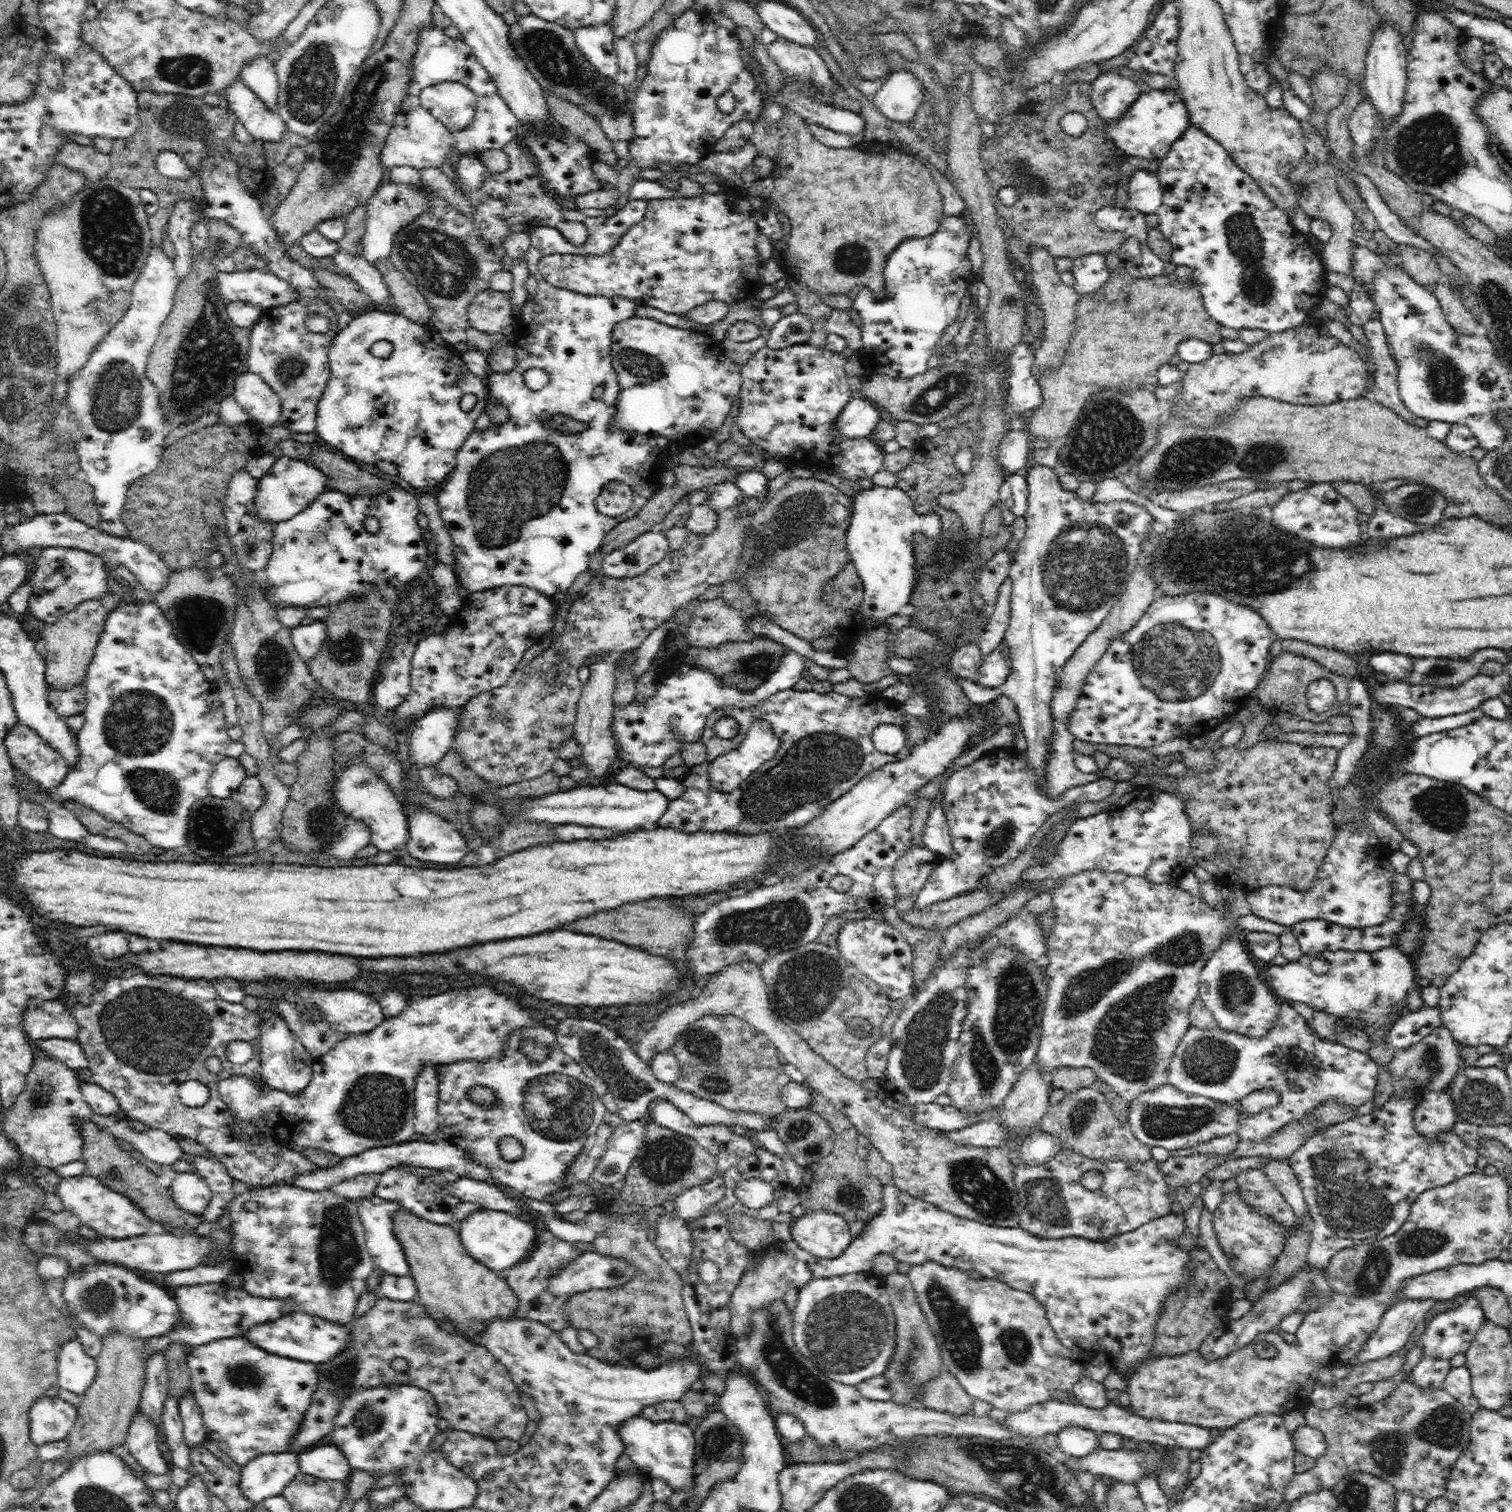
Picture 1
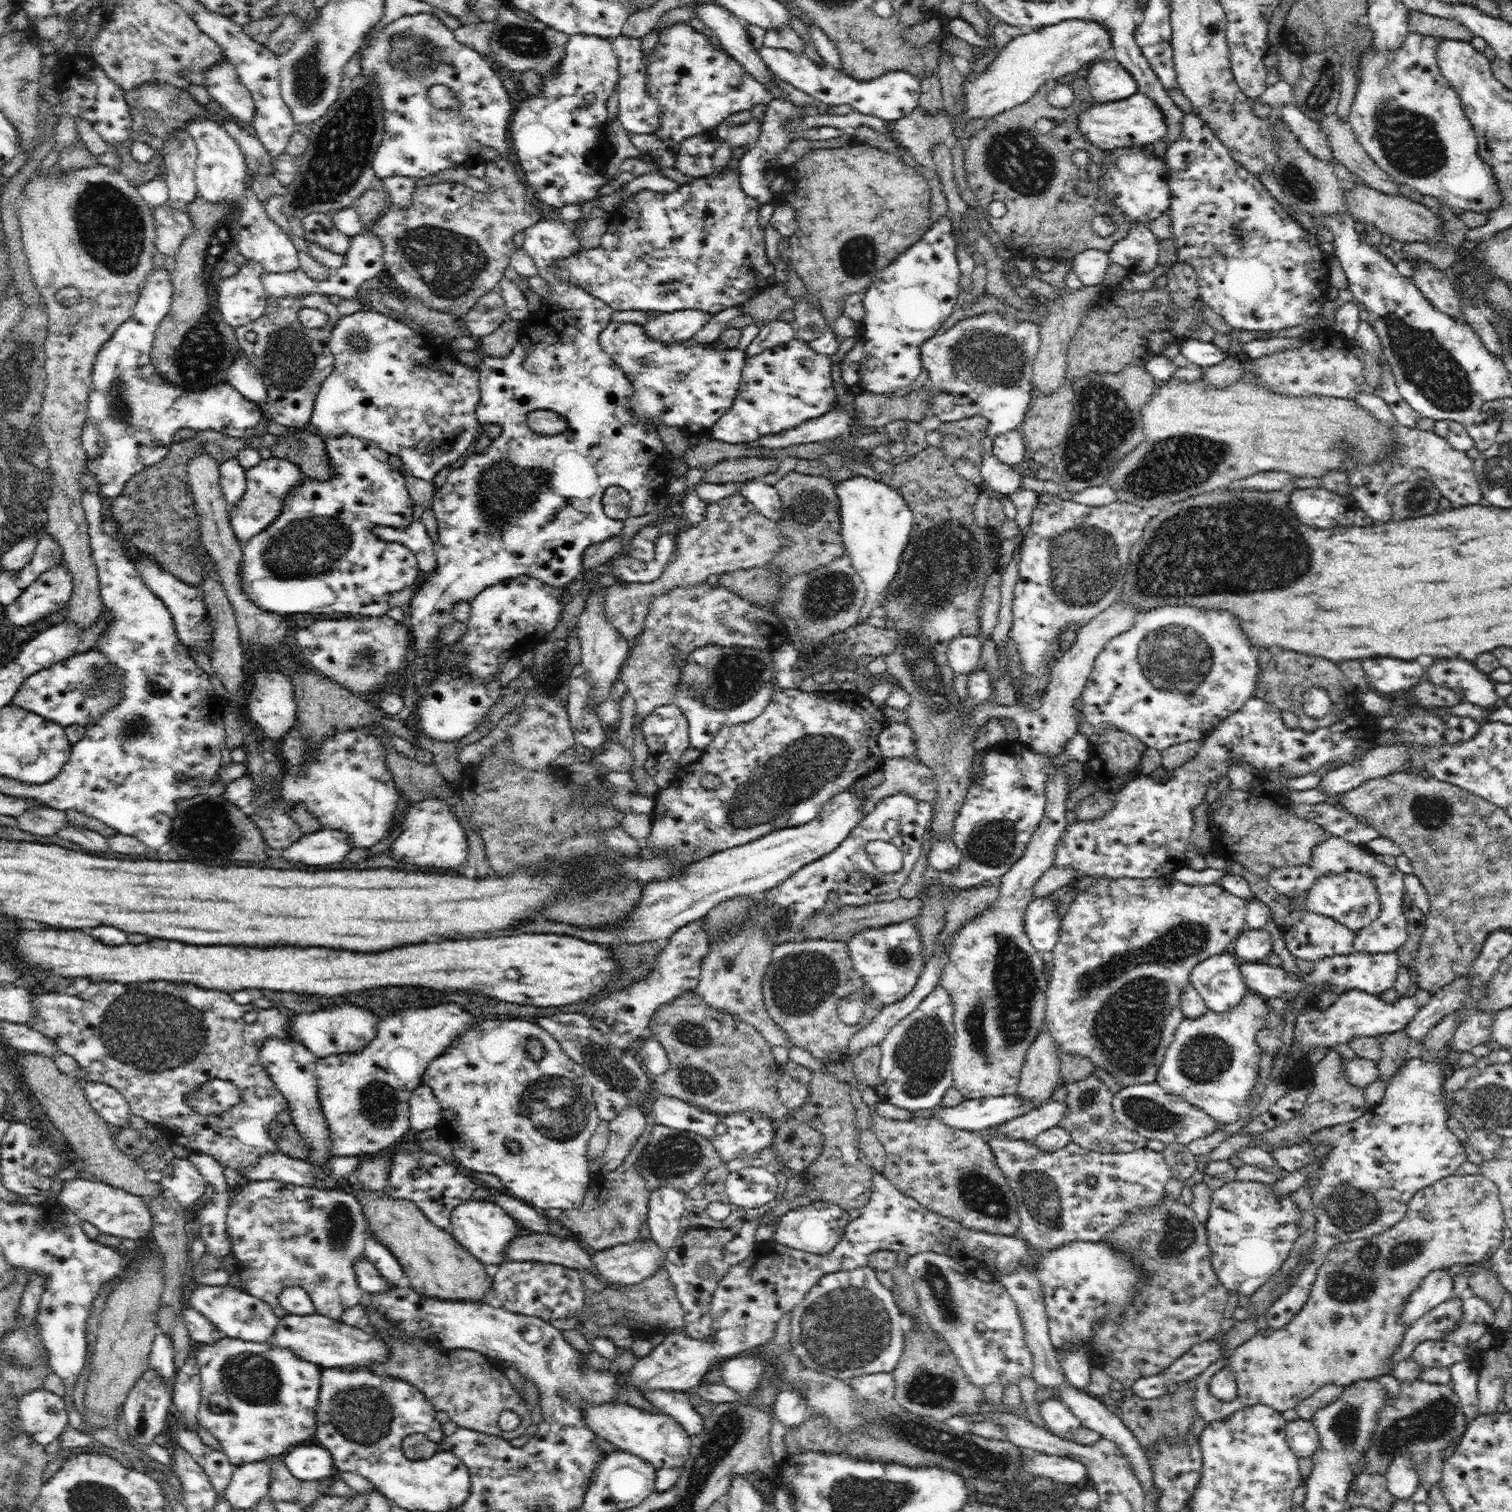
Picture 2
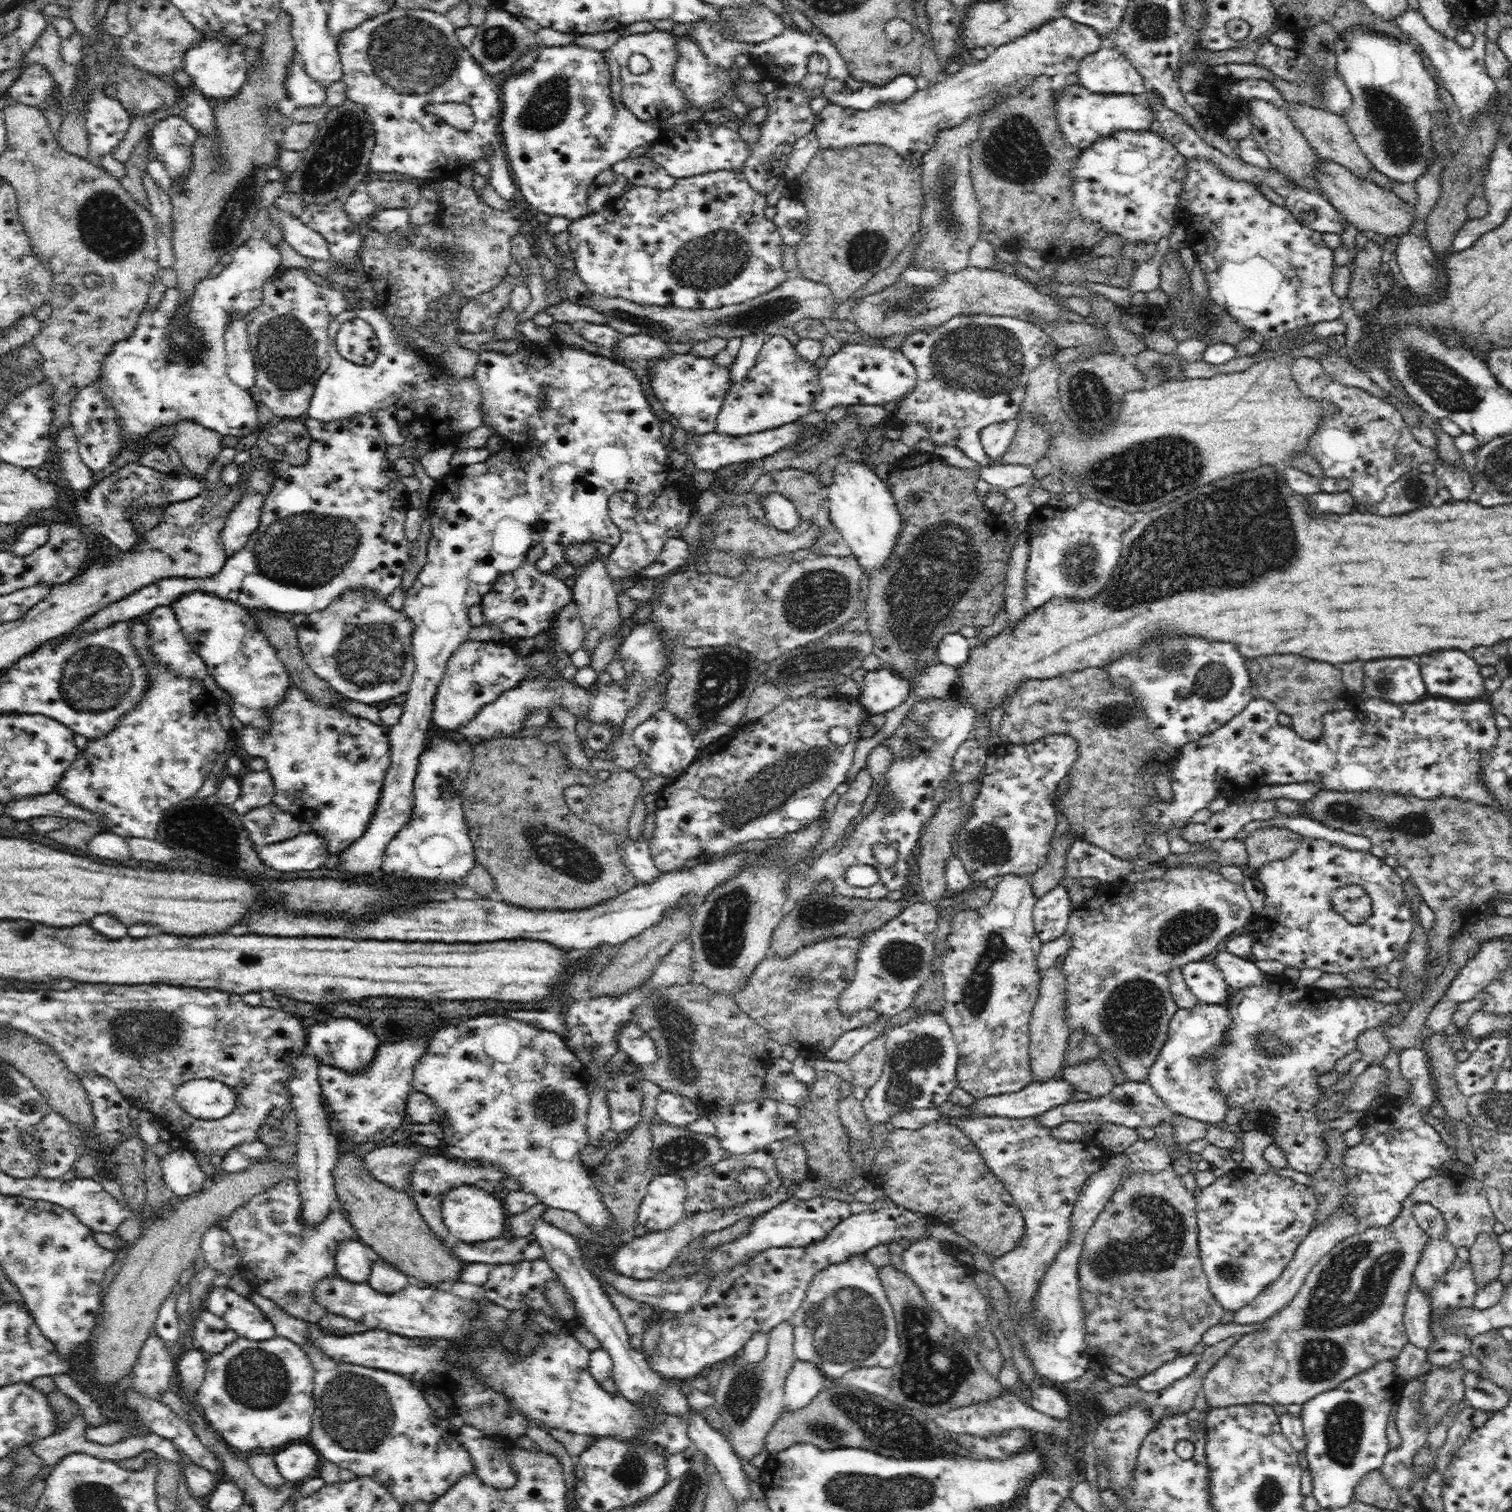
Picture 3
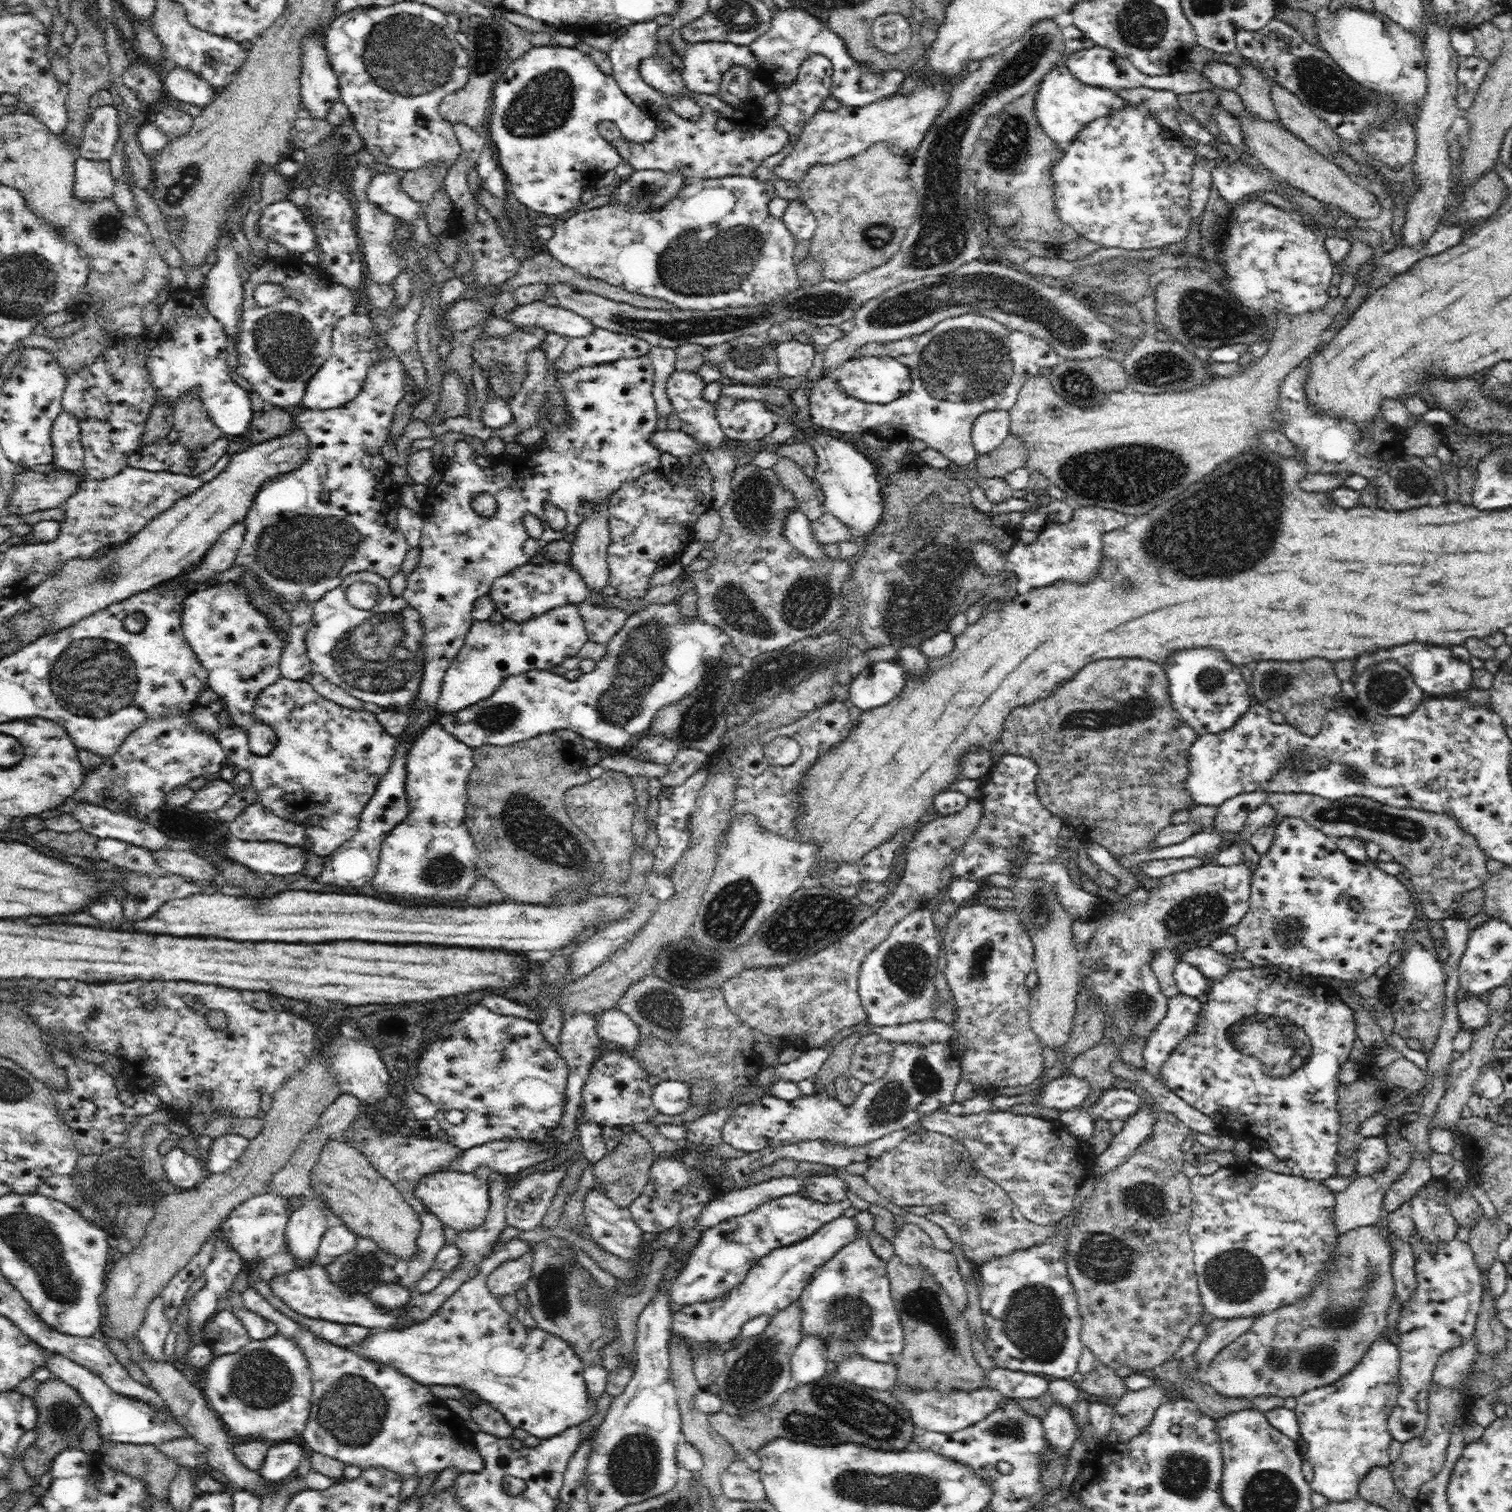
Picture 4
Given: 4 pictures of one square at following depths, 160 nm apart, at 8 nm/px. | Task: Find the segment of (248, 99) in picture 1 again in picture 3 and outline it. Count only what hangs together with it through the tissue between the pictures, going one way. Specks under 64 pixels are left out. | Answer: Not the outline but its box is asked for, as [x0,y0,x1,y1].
[184,36,248,100]

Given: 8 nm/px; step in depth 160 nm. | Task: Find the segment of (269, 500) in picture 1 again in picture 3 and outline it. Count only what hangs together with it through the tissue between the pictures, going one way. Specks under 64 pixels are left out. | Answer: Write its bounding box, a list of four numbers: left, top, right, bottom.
[220,469,278,558]

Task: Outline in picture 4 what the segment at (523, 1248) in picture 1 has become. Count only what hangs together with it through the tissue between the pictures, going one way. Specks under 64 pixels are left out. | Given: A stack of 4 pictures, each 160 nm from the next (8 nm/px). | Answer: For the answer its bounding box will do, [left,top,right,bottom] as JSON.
[414,1170,490,1233]

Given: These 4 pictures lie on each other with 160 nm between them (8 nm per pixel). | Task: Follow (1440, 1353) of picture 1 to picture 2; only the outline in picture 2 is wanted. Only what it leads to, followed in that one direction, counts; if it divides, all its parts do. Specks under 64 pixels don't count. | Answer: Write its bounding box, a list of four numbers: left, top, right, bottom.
[1444,1294,1495,1347]

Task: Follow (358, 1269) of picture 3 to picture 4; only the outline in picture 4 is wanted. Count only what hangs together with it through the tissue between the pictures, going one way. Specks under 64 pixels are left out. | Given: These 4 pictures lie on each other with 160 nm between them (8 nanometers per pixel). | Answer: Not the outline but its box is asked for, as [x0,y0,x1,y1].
[314,1224,357,1266]

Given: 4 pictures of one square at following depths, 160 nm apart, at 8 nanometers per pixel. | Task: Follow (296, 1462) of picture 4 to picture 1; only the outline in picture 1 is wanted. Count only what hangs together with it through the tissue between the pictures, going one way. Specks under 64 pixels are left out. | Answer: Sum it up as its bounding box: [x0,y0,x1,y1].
[298,1444,352,1481]

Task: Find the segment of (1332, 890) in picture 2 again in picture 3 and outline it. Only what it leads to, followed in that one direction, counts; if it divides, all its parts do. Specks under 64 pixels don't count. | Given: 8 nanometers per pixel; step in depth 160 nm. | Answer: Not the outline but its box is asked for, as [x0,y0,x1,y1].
[1331,884,1372,924]

